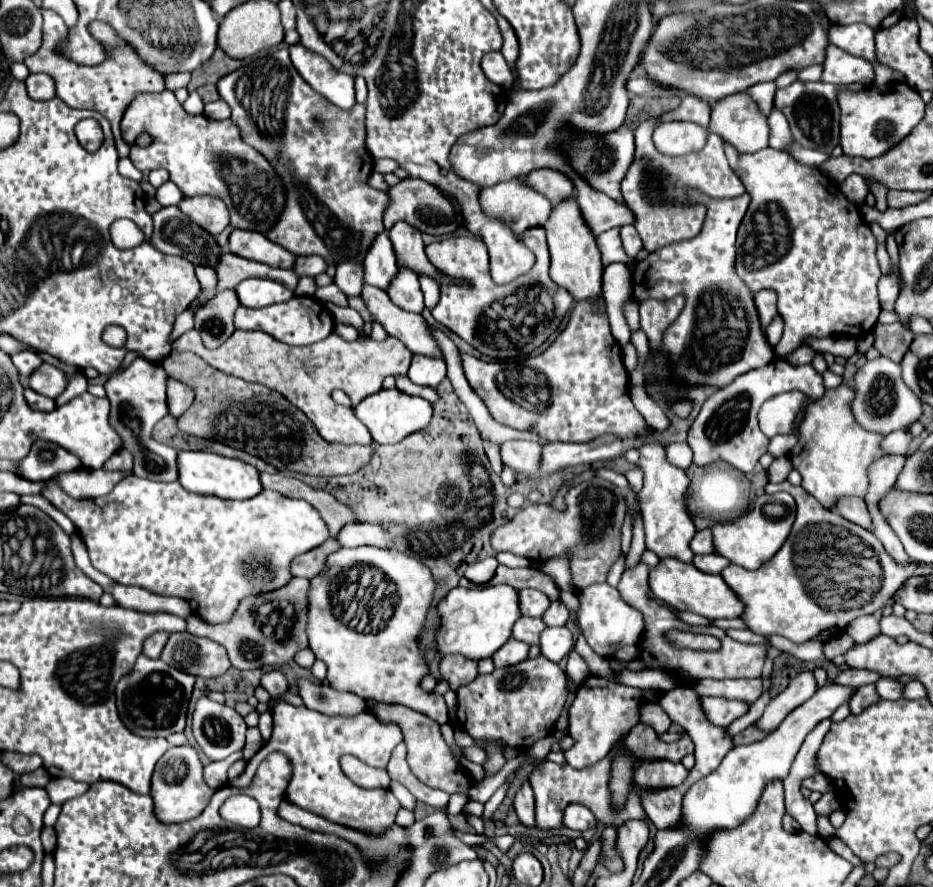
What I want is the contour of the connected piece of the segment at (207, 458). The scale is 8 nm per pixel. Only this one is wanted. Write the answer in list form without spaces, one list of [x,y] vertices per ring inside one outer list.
[[[179,452],[177,454],[177,470],[179,470],[179,484],[193,494],[201,496],[217,496],[223,500],[247,500],[251,496],[257,496],[261,492],[259,472],[241,462],[223,458],[211,452]]]

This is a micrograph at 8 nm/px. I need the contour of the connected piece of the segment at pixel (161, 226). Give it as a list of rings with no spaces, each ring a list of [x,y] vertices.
[[[167,206],[167,208],[161,208],[159,212],[155,212],[153,216],[153,236],[151,236],[151,242],[155,248],[159,248],[161,252],[165,254],[177,254],[177,256],[185,256],[191,264],[203,264],[203,266],[211,266],[215,268],[219,264],[219,246],[215,242],[215,238],[205,232],[203,228],[199,228],[195,222],[191,222],[177,206]]]

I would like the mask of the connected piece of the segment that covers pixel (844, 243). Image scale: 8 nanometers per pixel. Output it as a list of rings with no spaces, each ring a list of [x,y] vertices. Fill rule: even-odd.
[[[725,144],[725,148],[733,172],[739,176],[751,196],[751,206],[737,234],[735,272],[745,286],[749,286],[751,294],[757,294],[765,288],[777,292],[777,310],[785,322],[785,330],[775,346],[775,352],[779,356],[787,356],[807,336],[861,336],[871,332],[881,312],[877,298],[877,280],[881,276],[881,268],[875,256],[875,236],[871,226],[863,220],[859,208],[837,186],[831,186],[819,168],[801,164],[787,152],[763,148],[755,154],[739,156],[733,146]],[[767,204],[775,204],[781,214],[763,214],[763,206]]]

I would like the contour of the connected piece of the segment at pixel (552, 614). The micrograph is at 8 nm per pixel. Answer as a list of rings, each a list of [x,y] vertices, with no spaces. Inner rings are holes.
[[[559,600],[551,602],[551,606],[549,606],[549,608],[545,610],[545,614],[543,614],[543,622],[545,622],[547,626],[565,626],[567,620],[569,620],[569,610],[567,610],[565,604],[559,602]]]

